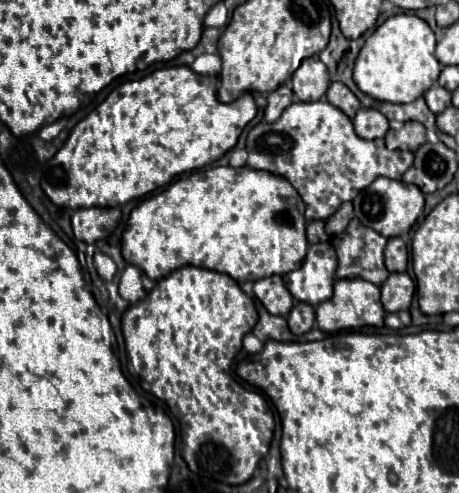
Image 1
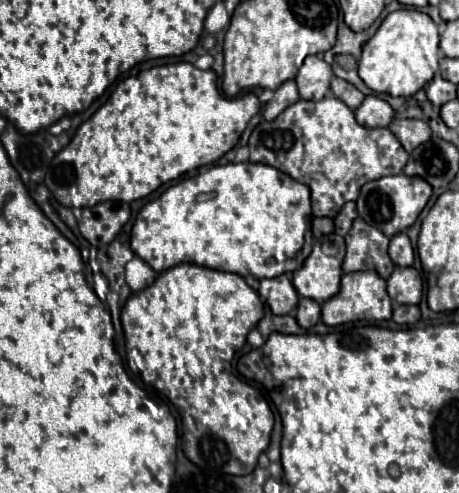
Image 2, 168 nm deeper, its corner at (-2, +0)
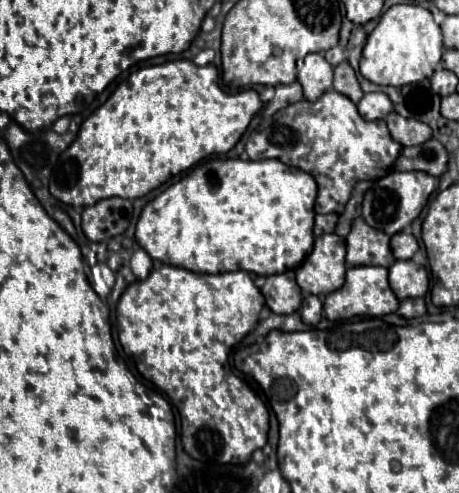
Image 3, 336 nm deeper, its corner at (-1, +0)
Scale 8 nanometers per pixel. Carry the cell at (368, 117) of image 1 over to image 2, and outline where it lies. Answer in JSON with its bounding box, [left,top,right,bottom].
[356,96,394,128]

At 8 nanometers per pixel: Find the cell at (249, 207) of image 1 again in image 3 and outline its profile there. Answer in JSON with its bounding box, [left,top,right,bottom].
[135,160,315,276]

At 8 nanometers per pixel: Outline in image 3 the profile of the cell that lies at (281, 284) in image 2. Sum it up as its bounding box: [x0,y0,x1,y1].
[261,270,301,314]

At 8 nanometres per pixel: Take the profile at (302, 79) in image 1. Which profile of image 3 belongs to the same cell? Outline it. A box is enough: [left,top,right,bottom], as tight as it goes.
[297,54,333,102]

